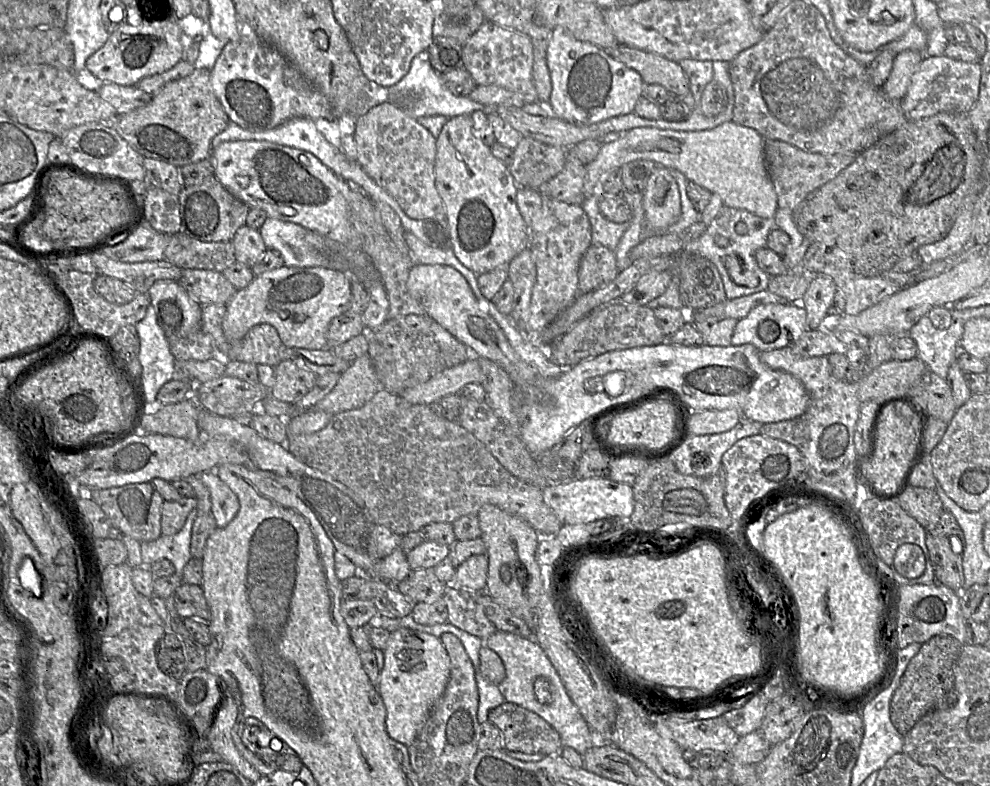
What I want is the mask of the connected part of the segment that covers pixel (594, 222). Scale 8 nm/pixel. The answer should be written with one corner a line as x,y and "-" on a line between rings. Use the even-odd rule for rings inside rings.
594,194
582,203
582,208
586,212
592,233
593,244
601,244
615,251
630,226
630,221
616,223
607,219
600,210
602,194

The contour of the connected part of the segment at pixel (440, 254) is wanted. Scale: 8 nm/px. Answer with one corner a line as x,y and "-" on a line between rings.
405,232
404,238
414,264
444,265
452,267
459,271
466,278
477,300
479,297
484,297
479,289
477,281
478,275
464,266
455,256
452,249
432,248
415,237
413,234
407,232

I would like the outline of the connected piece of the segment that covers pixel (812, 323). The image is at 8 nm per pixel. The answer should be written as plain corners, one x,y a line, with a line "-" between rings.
811,275
801,304
806,310
807,329
823,328
827,310
837,291
834,281
826,275

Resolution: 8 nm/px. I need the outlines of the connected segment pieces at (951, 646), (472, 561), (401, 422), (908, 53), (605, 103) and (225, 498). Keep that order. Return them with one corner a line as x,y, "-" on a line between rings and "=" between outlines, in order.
940,634
923,643
910,660
892,695
889,708
891,723
900,735
905,736
927,713
948,709
954,704
954,665
962,647
954,637
=
487,554
473,555
457,567
454,582
451,585
457,586
461,589
467,589
470,592
484,592
487,571
=
380,389
373,399
361,408
332,415
328,425
318,432
303,435
288,433
285,446
304,464
318,469
346,485
363,500
375,525
383,525
401,537
411,532
421,531
426,525
432,522
453,523
462,516
477,514
480,508
486,504
495,505
509,514
522,519
540,535
540,538
555,537
562,527
561,521
550,507
545,504
542,496
542,488
528,484
512,475
473,434
463,428
458,422
451,422
437,416
429,405
409,403
400,395
390,393
385,389
=
905,50
895,55
891,72
882,87
889,99
898,101
903,99
911,77
924,57
924,53
915,50
=
563,28
551,29
546,62
552,91
549,104
556,117
577,125
591,125
606,119
632,113
637,100
644,95
645,83
641,75
595,44
581,41
=
215,471
202,472
200,480
210,492
211,510
217,527
225,527
238,513
238,497
219,479

